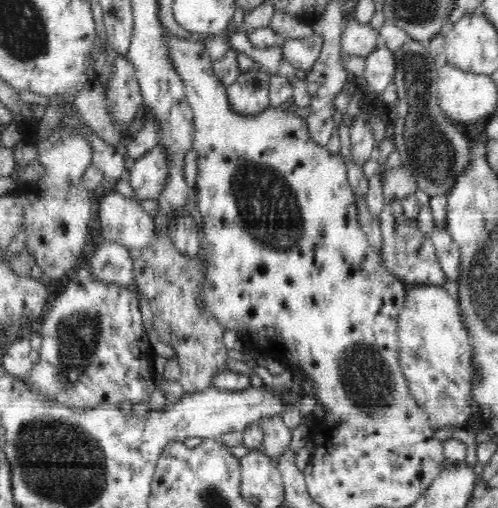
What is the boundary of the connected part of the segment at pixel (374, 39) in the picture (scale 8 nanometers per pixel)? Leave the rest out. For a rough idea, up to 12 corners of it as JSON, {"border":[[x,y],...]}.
{"border":[[369,24],[342,30],[344,55],[366,57],[381,44]]}

